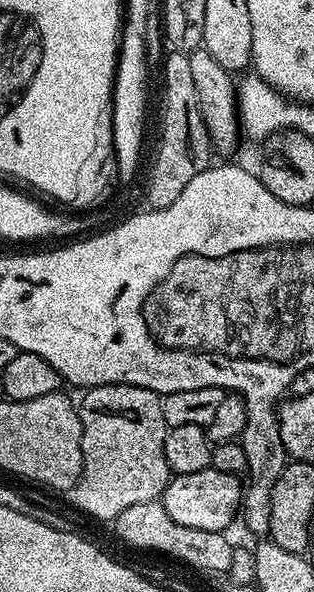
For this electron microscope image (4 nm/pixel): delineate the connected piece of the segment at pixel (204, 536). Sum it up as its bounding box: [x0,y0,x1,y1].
[115,500,234,575]

